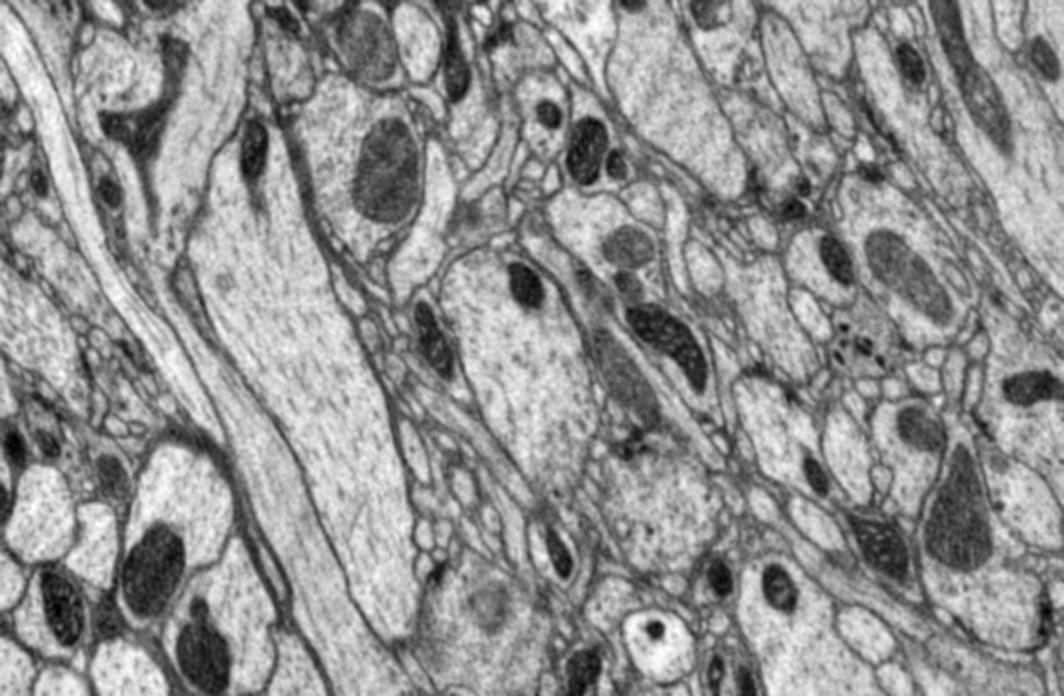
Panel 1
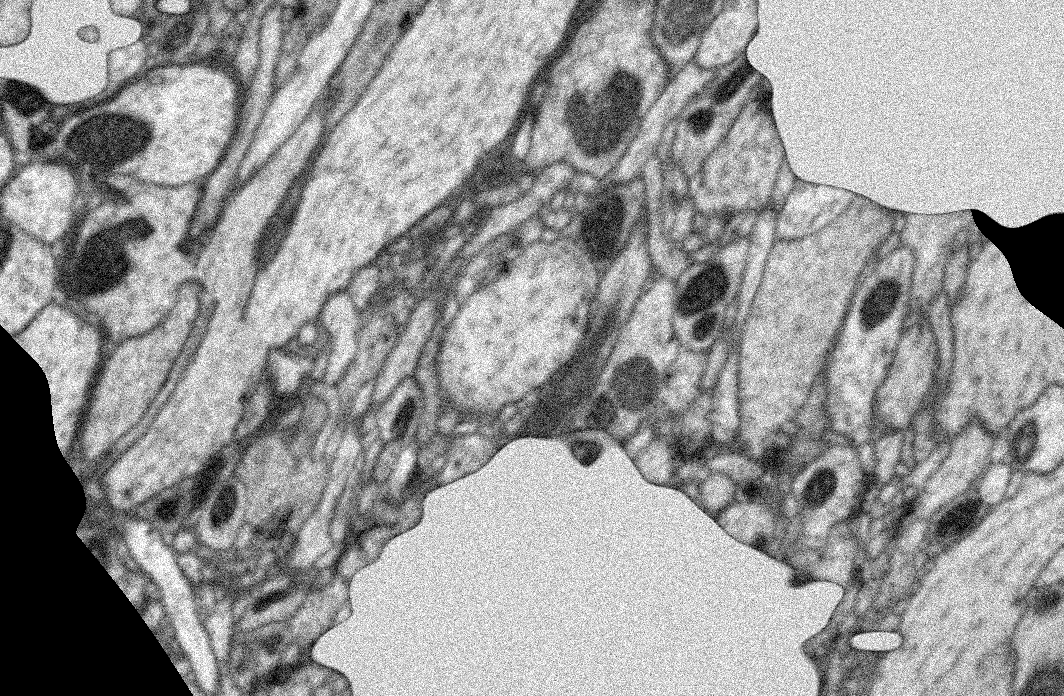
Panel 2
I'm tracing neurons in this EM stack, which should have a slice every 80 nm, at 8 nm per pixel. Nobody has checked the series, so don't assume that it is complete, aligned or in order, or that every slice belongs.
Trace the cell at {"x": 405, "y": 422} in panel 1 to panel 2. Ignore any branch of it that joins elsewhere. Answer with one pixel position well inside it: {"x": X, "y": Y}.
{"x": 364, "y": 288}

